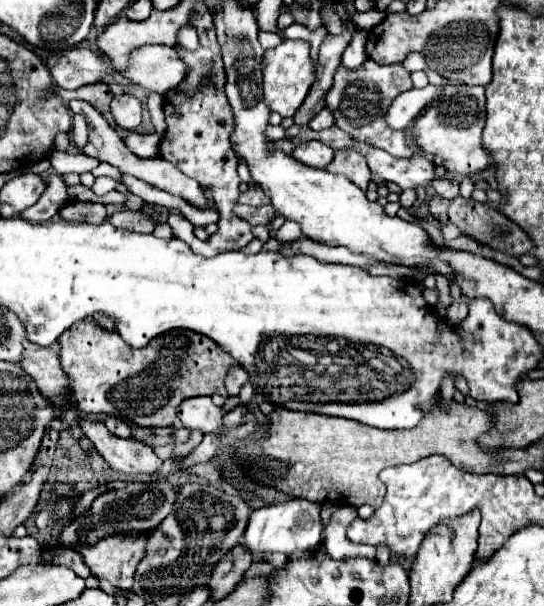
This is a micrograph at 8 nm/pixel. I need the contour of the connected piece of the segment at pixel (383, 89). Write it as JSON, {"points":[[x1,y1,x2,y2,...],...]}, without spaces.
{"points":[[368,58,358,68,346,68,340,64,334,72,332,88,326,92,326,108,332,110,336,126,348,132,354,140,372,144,376,148,386,150,392,156,414,156,418,150,406,136,400,136,396,130,388,130,384,122,384,114,388,104,402,92,412,88,410,72,406,72,400,64,396,66,380,66,372,58]]}

